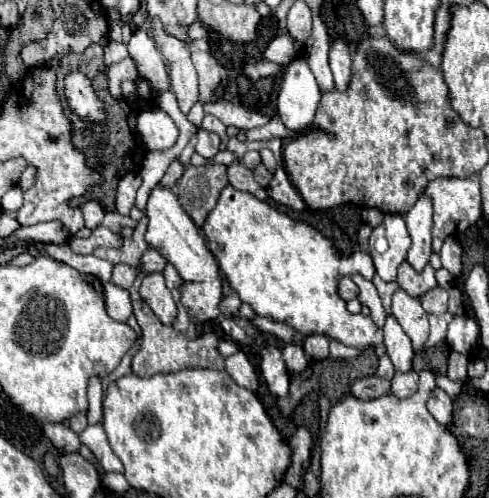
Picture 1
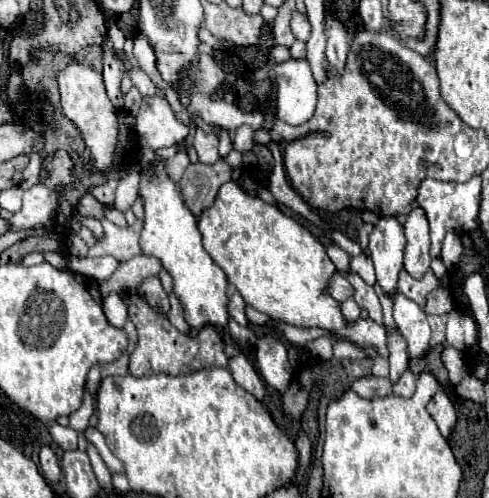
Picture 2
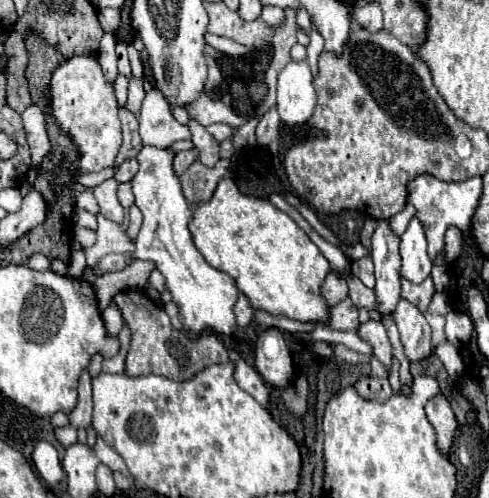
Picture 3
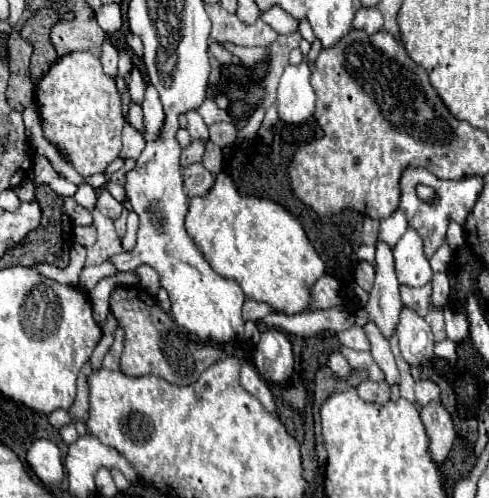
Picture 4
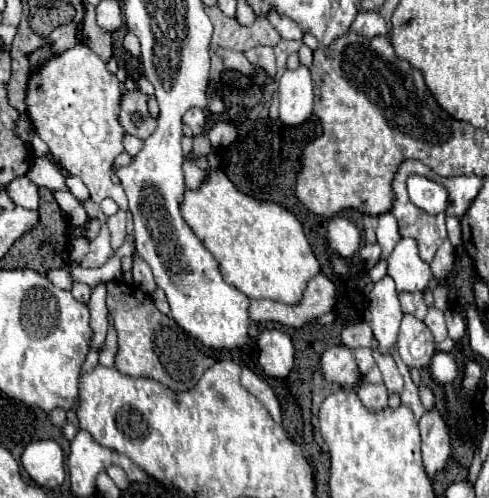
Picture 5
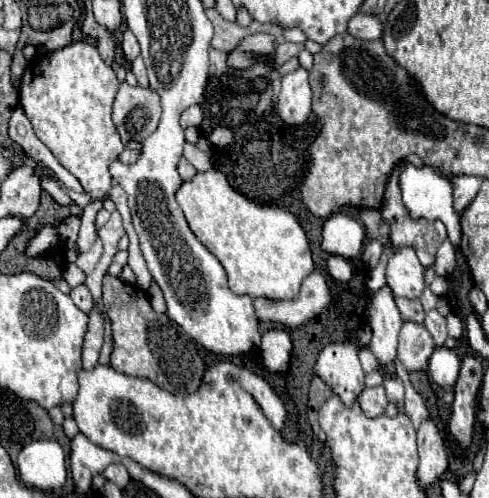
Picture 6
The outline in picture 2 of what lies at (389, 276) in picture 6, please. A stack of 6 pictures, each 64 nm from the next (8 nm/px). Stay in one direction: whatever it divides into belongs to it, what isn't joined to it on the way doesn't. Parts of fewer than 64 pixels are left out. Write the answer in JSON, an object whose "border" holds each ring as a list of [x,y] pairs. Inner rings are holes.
{"border":[[[416,206],[408,214],[404,222],[404,230],[406,230],[406,240],[408,240],[406,254],[404,254],[404,268],[408,270],[408,274],[420,278],[430,268],[428,218],[420,206]]]}

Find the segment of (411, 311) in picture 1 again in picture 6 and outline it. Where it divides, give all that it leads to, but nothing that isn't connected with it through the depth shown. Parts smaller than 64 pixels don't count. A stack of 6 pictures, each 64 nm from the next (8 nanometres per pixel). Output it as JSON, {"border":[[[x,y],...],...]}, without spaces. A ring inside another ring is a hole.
{"border":[[[406,320],[402,324],[400,342],[398,342],[398,360],[406,366],[408,372],[426,370],[434,348],[436,344],[430,332],[422,324],[412,320]]]}

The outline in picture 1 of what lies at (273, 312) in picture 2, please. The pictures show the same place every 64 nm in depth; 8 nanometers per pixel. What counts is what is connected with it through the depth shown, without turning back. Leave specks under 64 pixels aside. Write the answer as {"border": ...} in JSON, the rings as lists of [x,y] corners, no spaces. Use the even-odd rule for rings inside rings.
{"border":[[[230,184],[220,192],[218,204],[208,214],[202,230],[230,286],[256,314],[292,326],[304,336],[324,334],[354,348],[382,344],[382,330],[372,318],[348,312],[346,302],[338,294],[338,280],[342,276],[360,272],[372,280],[374,264],[370,254],[358,250],[340,256],[334,242],[320,230],[278,212],[268,202],[240,192]]]}

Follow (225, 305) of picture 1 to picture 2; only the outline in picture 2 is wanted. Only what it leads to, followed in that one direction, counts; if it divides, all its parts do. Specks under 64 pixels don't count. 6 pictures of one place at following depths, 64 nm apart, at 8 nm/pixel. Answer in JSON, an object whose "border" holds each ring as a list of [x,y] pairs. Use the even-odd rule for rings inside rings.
{"border":[[[230,284],[228,286],[228,314],[240,324],[240,326],[248,326],[248,320],[246,320],[246,314],[244,314],[244,308],[246,308],[246,302],[242,300],[242,296],[238,294],[238,290]]]}

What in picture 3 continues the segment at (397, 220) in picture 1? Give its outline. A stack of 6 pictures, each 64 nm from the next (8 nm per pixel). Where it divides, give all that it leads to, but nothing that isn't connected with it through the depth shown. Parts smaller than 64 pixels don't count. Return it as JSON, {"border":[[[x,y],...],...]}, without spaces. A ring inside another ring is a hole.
{"border":[[[378,220],[378,228],[372,234],[372,250],[370,256],[376,266],[376,300],[378,300],[378,310],[382,314],[394,312],[398,300],[400,300],[400,238],[392,232],[388,220]]]}

